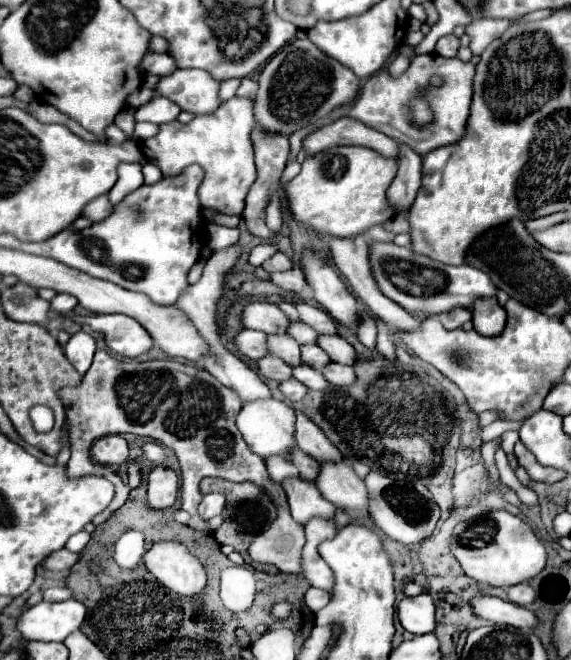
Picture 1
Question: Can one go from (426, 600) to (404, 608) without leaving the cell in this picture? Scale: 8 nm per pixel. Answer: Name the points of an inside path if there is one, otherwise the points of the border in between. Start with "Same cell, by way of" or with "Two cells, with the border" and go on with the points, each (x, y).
Same cell, by way of (418, 611)

